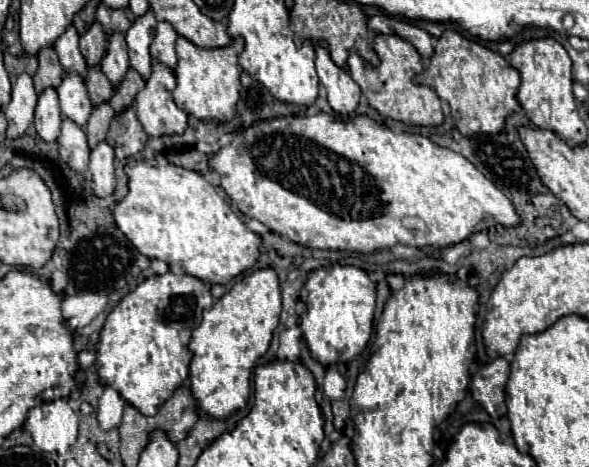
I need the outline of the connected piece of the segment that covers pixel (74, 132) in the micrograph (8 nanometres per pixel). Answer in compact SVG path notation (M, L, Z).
M64 118L58 146L60 146L60 156L66 160L66 164L72 170L84 172L88 168L90 148L86 142L86 132L84 132L84 128L80 128L80 124Z

